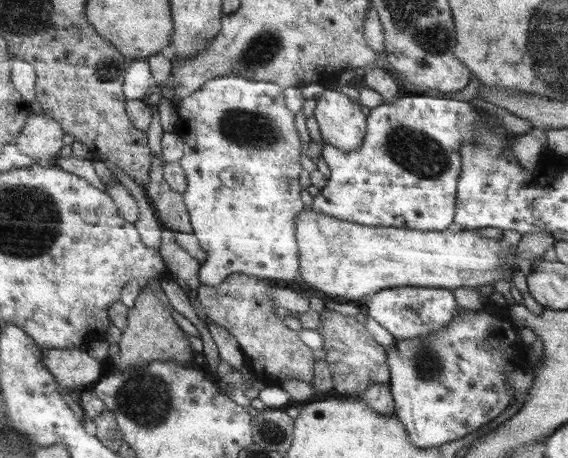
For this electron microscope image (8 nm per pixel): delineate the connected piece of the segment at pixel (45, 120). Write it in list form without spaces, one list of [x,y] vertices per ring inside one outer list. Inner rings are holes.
[[[30,113],[27,124],[20,131],[19,139],[16,140],[16,148],[34,158],[40,166],[56,165],[58,152],[62,148],[62,126],[46,113]]]

